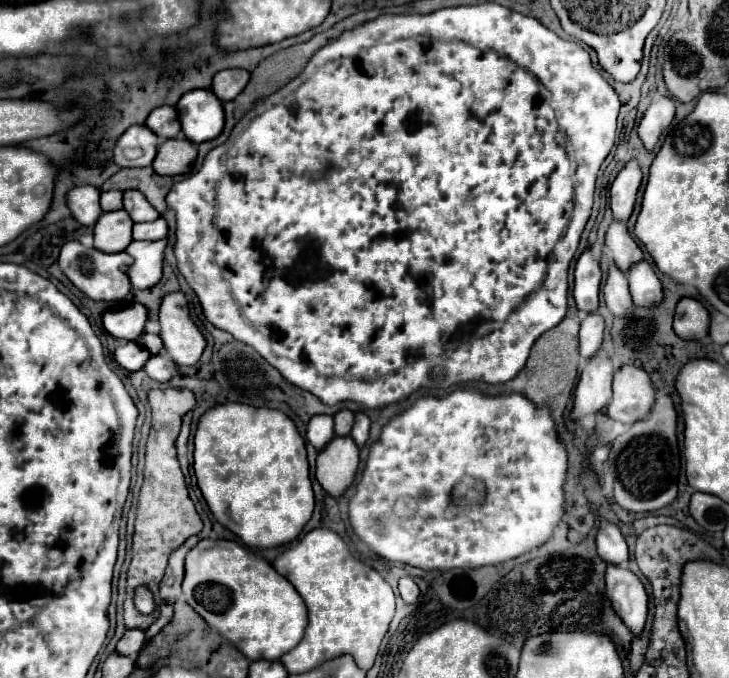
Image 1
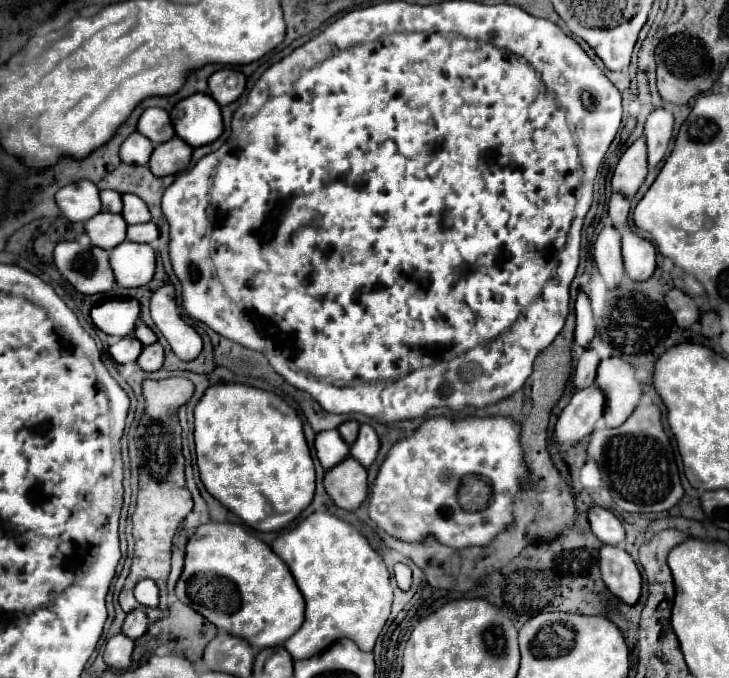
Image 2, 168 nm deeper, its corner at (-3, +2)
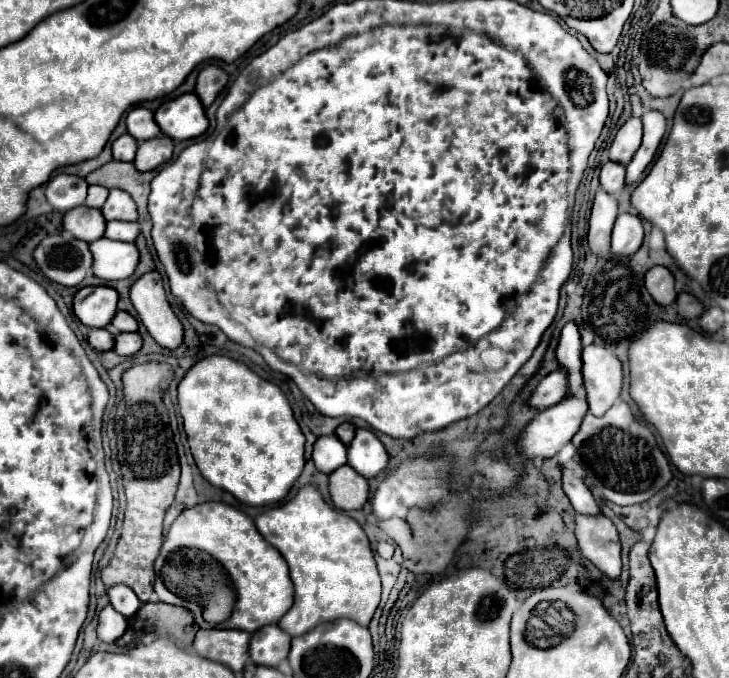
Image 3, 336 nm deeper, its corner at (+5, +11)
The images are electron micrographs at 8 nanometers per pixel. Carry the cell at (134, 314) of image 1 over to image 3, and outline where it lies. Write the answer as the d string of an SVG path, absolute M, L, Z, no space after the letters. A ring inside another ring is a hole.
M90 286L78 292L88 292L82 300L76 300L74 296L74 314L78 320L90 328L104 328L110 324L118 310L118 292L108 286Z

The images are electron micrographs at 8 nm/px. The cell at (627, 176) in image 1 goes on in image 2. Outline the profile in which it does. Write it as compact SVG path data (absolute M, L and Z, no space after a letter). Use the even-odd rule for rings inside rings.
M638 139L620 157L614 177L612 177L612 191L624 193L624 197L630 199L636 195L636 191L644 183L646 175L648 175L646 143L644 143L644 139Z

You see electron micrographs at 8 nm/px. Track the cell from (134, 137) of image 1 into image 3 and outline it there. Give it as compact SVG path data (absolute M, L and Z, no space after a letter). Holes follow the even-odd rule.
M124 134L120 138L116 138L112 142L112 154L114 154L114 160L122 160L122 162L132 162L134 156L136 156L136 148L138 148L138 142Z

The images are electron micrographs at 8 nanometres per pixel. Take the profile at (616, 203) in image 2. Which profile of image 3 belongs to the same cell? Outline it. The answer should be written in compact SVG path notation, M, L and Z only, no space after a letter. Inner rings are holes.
M606 162L602 166L602 172L600 172L600 186L610 192L610 194L616 194L618 190L624 188L624 176L626 176L626 168L622 164L616 164L616 162Z

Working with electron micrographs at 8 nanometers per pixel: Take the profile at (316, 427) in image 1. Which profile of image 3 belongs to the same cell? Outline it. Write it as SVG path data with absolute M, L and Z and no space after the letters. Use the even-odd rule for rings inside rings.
M320 436L314 444L312 460L322 474L330 476L346 464L346 446L338 440L338 436Z

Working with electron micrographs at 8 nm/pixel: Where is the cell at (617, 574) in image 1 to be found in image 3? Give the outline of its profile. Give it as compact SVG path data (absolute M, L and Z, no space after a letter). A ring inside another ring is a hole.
M576 514L576 538L580 552L608 578L618 578L622 572L618 530L610 518Z

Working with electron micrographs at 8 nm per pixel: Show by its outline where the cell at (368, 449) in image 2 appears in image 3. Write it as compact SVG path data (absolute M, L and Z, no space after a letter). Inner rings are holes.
M356 430L356 438L348 446L348 464L366 480L376 478L388 466L388 452L384 444L370 430Z

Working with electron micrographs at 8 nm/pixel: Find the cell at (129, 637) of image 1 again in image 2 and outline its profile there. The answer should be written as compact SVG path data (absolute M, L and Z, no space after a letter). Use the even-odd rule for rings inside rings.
M134 609L132 613L126 615L126 621L124 621L124 627L122 627L122 633L130 639L138 639L146 633L148 629L148 619L146 619L146 613L142 609Z

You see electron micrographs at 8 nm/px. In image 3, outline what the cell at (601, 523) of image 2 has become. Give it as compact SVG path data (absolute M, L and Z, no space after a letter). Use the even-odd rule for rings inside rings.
M562 468L562 490L566 492L566 496L576 512L600 514L600 508L592 496L592 492L588 490L588 486L578 476L574 476L574 472L568 468Z

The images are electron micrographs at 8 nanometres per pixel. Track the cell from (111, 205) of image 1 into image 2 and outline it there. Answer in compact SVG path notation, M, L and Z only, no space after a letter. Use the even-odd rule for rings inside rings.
M100 191L100 199L102 199L102 211L122 213L120 193L116 193L116 191Z

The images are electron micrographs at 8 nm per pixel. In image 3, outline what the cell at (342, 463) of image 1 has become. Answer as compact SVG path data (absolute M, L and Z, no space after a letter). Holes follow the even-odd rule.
M342 466L330 474L330 496L340 510L360 510L368 500L368 482L350 466Z

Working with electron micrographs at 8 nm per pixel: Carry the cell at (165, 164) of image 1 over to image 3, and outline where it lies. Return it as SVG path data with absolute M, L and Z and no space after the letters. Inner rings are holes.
M156 136L152 140L144 140L138 146L134 166L140 172L154 170L172 158L172 148L174 148L174 142L168 136Z

